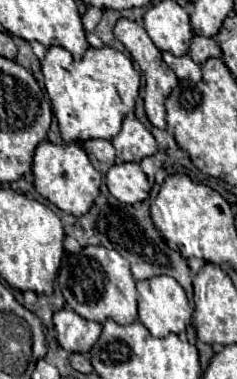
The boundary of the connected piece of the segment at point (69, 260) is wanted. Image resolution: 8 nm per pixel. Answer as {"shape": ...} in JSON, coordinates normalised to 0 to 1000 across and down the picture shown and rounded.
{"shape":[[[371,646],[354,652],[338,668],[278,668],[245,715],[245,752],[253,768],[278,789],[278,799],[354,842],[405,847],[405,852],[439,852],[447,842],[481,842],[506,858],[540,858],[565,852],[582,826],[574,826],[574,752],[565,752],[565,731],[549,720],[549,699],[540,689],[481,657],[447,657],[430,646]]]}

